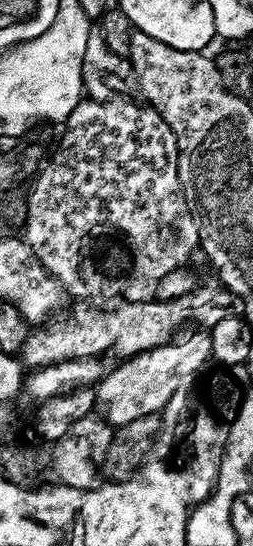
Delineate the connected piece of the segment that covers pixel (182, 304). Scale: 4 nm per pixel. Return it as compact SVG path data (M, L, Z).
M198 286L190 294L182 294L182 298L169 300L153 298L121 303L119 306L76 306L80 308L74 309L69 316L49 319L43 326L29 331L19 355L32 370L67 360L81 360L91 356L100 358L105 355L103 352L116 351L120 358L137 356L139 352L169 343L183 324L192 323L192 326L211 330L218 322L222 322L222 318L229 316L233 311L234 297L227 288L215 287Z

